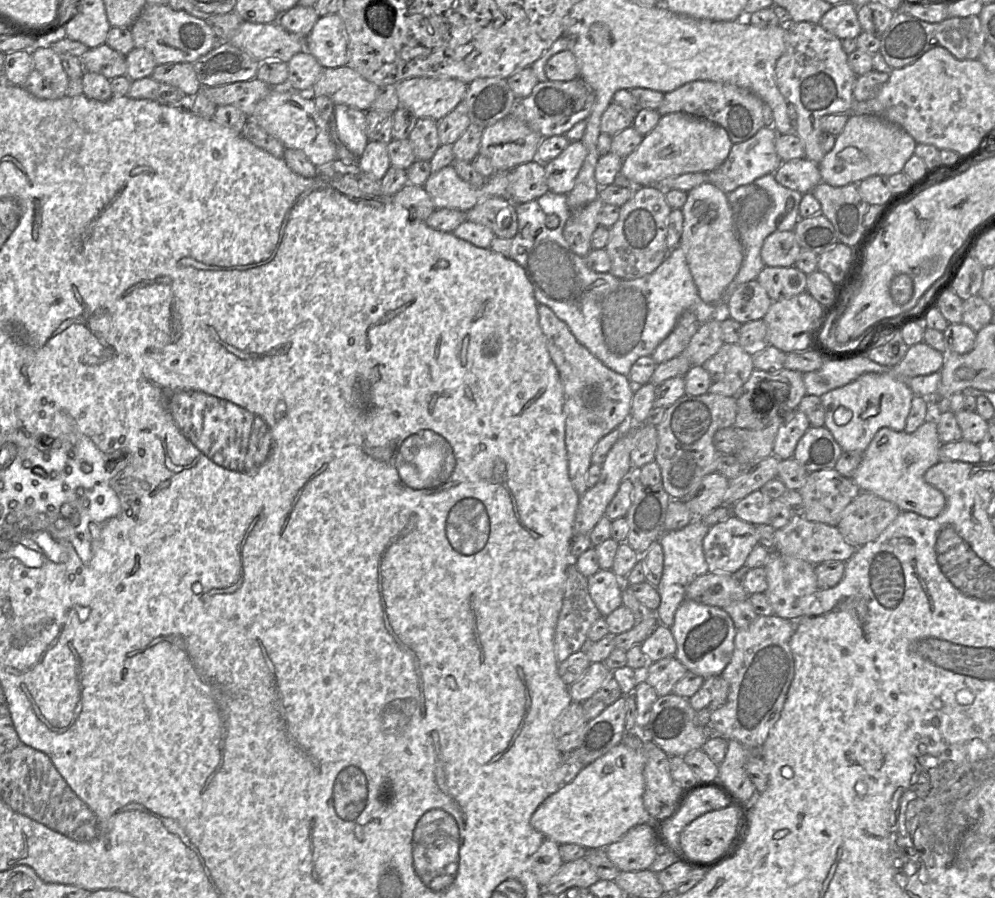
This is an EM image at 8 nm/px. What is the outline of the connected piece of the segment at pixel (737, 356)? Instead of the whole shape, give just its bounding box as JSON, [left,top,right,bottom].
[703,343,755,396]

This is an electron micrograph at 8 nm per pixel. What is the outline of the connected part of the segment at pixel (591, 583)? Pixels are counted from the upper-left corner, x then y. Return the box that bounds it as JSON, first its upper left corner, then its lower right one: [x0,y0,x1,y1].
[587,569,623,617]

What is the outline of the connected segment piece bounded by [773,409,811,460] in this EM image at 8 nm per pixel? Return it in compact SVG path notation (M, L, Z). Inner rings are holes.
M800 410L790 414L778 430L773 455L780 460L793 458L799 440L810 426L807 416Z

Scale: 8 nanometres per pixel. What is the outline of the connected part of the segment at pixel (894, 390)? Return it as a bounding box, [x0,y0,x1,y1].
[822,342,947,453]

